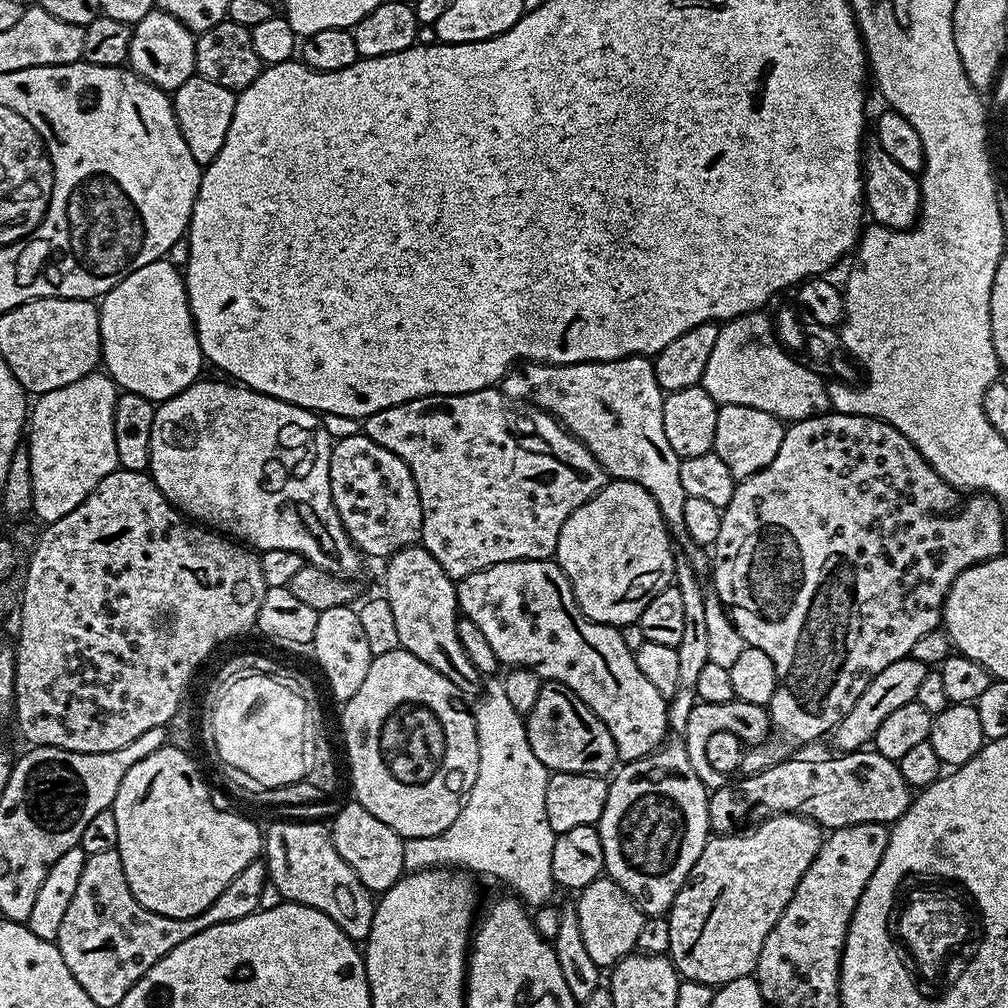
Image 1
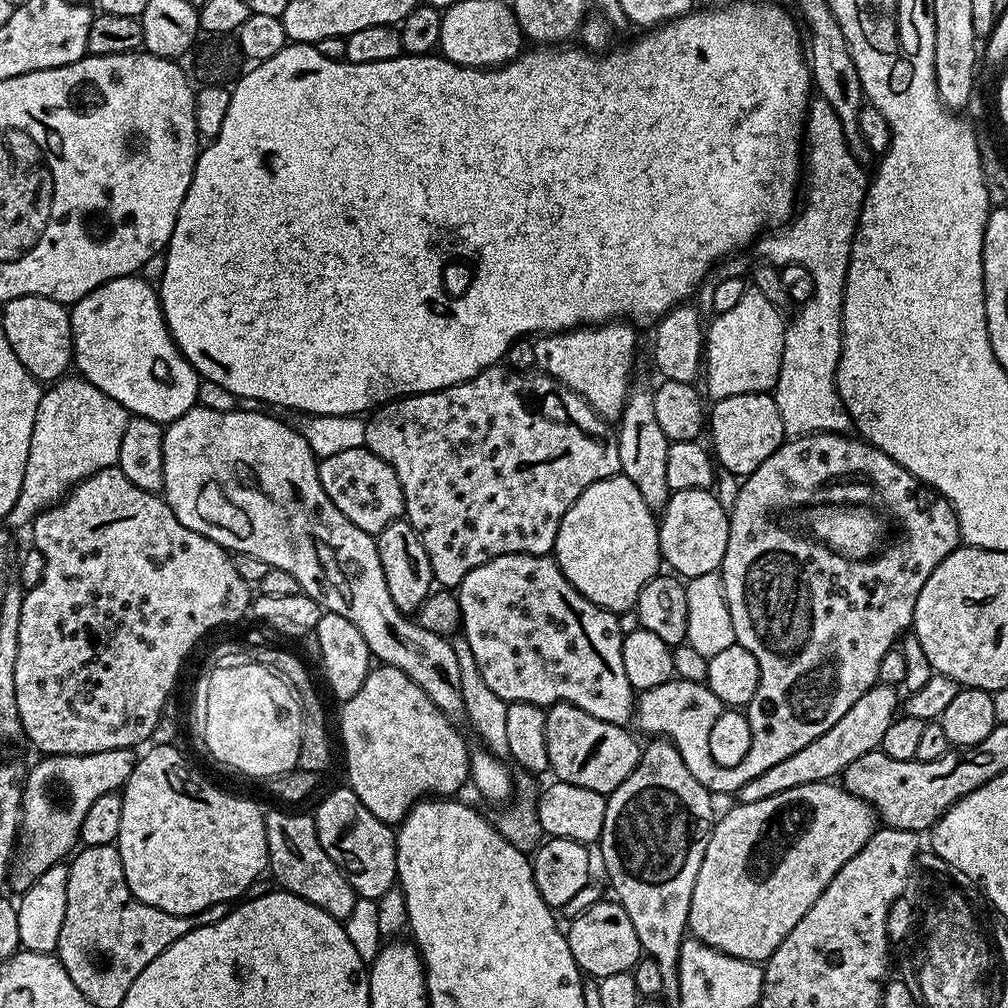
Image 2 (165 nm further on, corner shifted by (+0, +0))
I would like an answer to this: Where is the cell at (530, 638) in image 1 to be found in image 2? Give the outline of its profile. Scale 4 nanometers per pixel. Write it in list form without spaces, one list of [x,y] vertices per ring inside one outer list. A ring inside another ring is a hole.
[[[514,554],[513,556],[499,556],[482,566],[478,570],[470,570],[466,578],[458,586],[460,597],[460,619],[462,621],[462,635],[469,640],[470,649],[474,650],[474,658],[482,670],[482,679],[486,681],[486,686],[498,694],[508,704],[522,702],[523,704],[538,704],[541,706],[551,706],[561,702],[573,704],[586,714],[594,714],[602,722],[610,722],[621,726],[627,725],[634,716],[634,689],[630,686],[630,678],[626,678],[626,665],[622,663],[622,646],[625,635],[618,630],[618,615],[614,612],[607,612],[604,608],[599,608],[594,602],[585,598],[575,586],[569,582],[562,574],[562,570],[557,566],[555,559],[548,556],[523,556]]]

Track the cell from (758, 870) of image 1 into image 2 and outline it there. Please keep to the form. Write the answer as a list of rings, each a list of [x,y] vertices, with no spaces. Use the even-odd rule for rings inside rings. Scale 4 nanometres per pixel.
[[[836,782],[794,786],[758,802],[733,804],[721,820],[719,817],[713,823],[690,898],[688,932],[706,946],[728,956],[767,962],[774,950],[782,946],[782,938],[802,922],[802,914],[818,902],[818,894],[830,886],[830,878],[866,846],[878,827],[878,820],[865,800],[859,800]]]

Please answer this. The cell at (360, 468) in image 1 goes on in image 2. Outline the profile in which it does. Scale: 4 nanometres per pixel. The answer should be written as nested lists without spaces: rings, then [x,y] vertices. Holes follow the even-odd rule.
[[[366,446],[325,456],[317,463],[317,468],[322,488],[334,506],[364,533],[377,536],[390,522],[403,515],[404,495],[397,472]]]

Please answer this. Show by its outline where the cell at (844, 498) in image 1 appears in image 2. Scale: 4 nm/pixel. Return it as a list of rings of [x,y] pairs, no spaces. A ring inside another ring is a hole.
[[[814,432],[785,439],[780,448],[774,450],[762,466],[758,466],[758,470],[743,477],[741,484],[744,485],[737,490],[736,501],[730,504],[726,554],[718,571],[726,606],[730,610],[730,622],[734,622],[736,643],[758,658],[758,690],[746,705],[752,735],[750,750],[738,766],[718,766],[709,762],[710,729],[714,722],[718,722],[722,705],[718,694],[709,690],[707,683],[673,678],[662,686],[640,692],[634,704],[635,723],[640,723],[641,730],[649,732],[649,737],[671,740],[678,754],[685,757],[690,750],[684,743],[692,740],[690,760],[695,765],[696,777],[713,794],[739,793],[750,778],[766,774],[766,770],[770,770],[770,766],[778,766],[782,758],[790,758],[790,754],[798,754],[802,746],[810,746],[814,738],[826,734],[826,730],[830,730],[830,726],[834,726],[834,722],[838,722],[838,718],[842,718],[842,714],[846,714],[846,710],[850,710],[866,690],[878,683],[878,666],[882,666],[882,658],[886,658],[888,651],[912,628],[914,606],[918,602],[918,594],[922,594],[922,586],[926,586],[926,578],[934,574],[942,558],[962,544],[958,517],[948,499],[898,466],[890,454],[852,434]],[[799,504],[871,508],[900,527],[900,540],[871,558],[853,558],[835,552],[811,535],[795,536],[780,524],[768,524],[768,512],[796,508]]]

